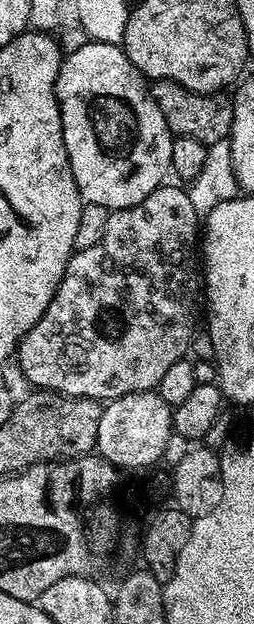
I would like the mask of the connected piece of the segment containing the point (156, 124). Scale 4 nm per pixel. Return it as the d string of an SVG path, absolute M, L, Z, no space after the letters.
M90 40L87 45L78 48L77 51L66 54L63 62L59 64L59 74L55 80L55 97L59 101L59 114L63 124L65 151L69 155L73 179L77 183L79 194L83 196L86 204L100 205L109 210L133 207L137 203L141 203L141 199L148 197L154 189L159 188L160 185L168 180L167 173L170 174L172 172L171 160L173 159L175 137L171 132L171 128L165 123L165 115L161 115L161 107L157 107L157 103L153 99L148 78L144 77L137 67L133 67L133 63L120 46Z

